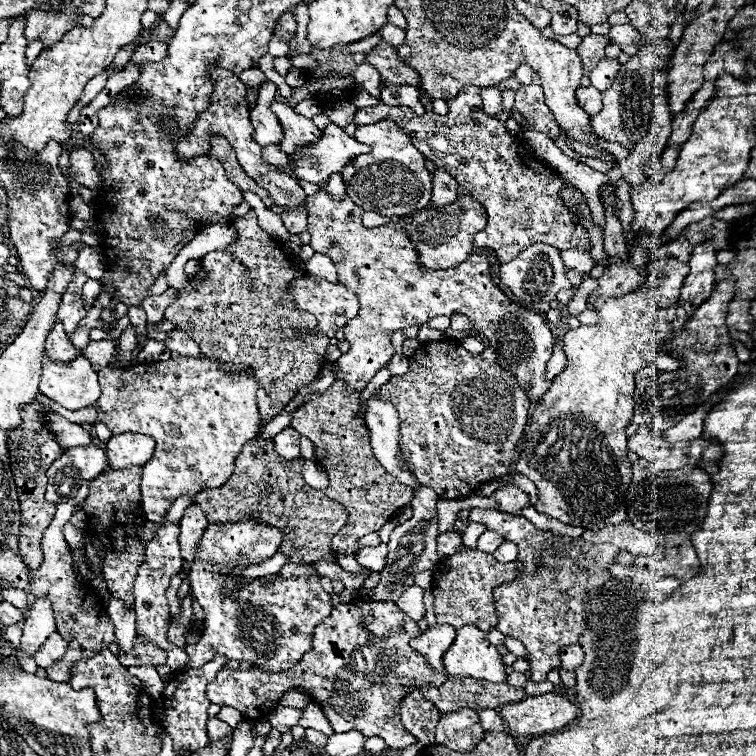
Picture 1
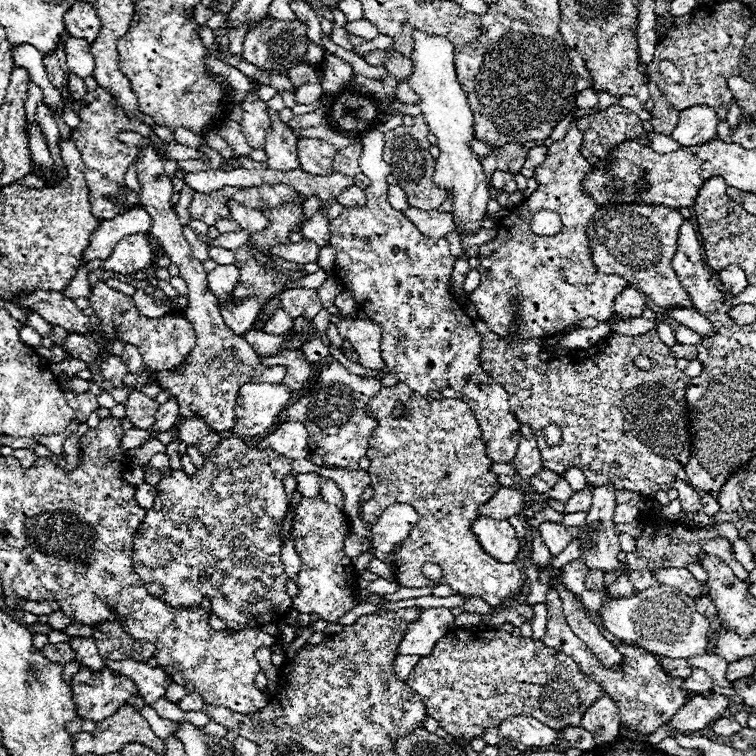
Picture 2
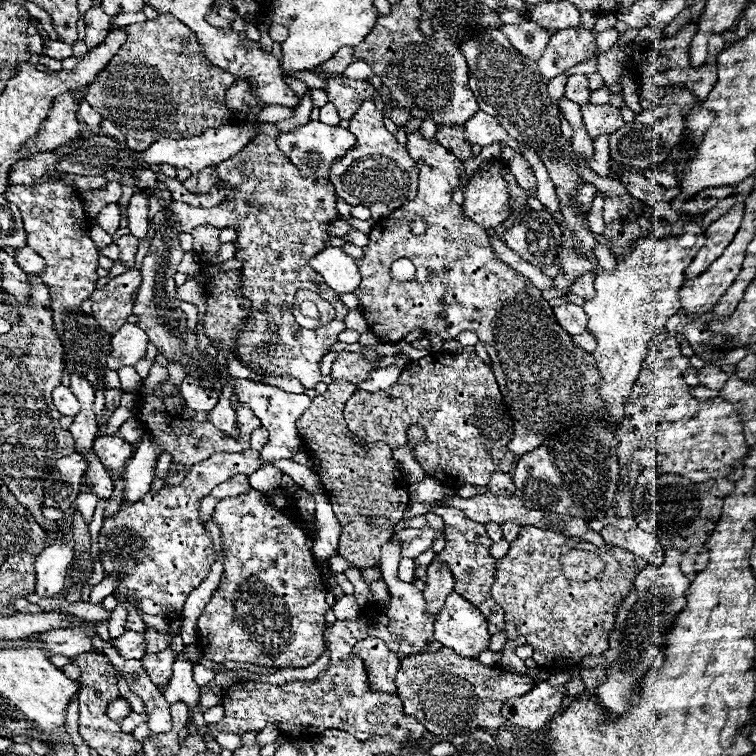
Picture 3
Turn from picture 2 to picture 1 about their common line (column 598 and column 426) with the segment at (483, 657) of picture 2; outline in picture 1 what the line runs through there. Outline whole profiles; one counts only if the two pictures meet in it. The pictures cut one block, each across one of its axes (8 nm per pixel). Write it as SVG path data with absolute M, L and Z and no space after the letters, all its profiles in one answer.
M448 676L448 680L442 684L442 688L436 686L422 686L420 692L442 710L442 714L450 714L458 708L472 708L472 710L484 710L484 708L498 708L506 706L510 702L518 702L526 696L522 688L510 686L506 682L488 682L488 680L474 680L474 678L454 678Z

